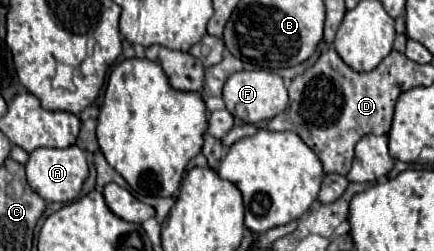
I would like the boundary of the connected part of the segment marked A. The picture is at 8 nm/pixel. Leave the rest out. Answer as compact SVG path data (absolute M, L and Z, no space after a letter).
M79 146L69 148L37 148L29 154L27 162L27 184L47 202L71 202L79 196L83 182L89 176L87 152Z

